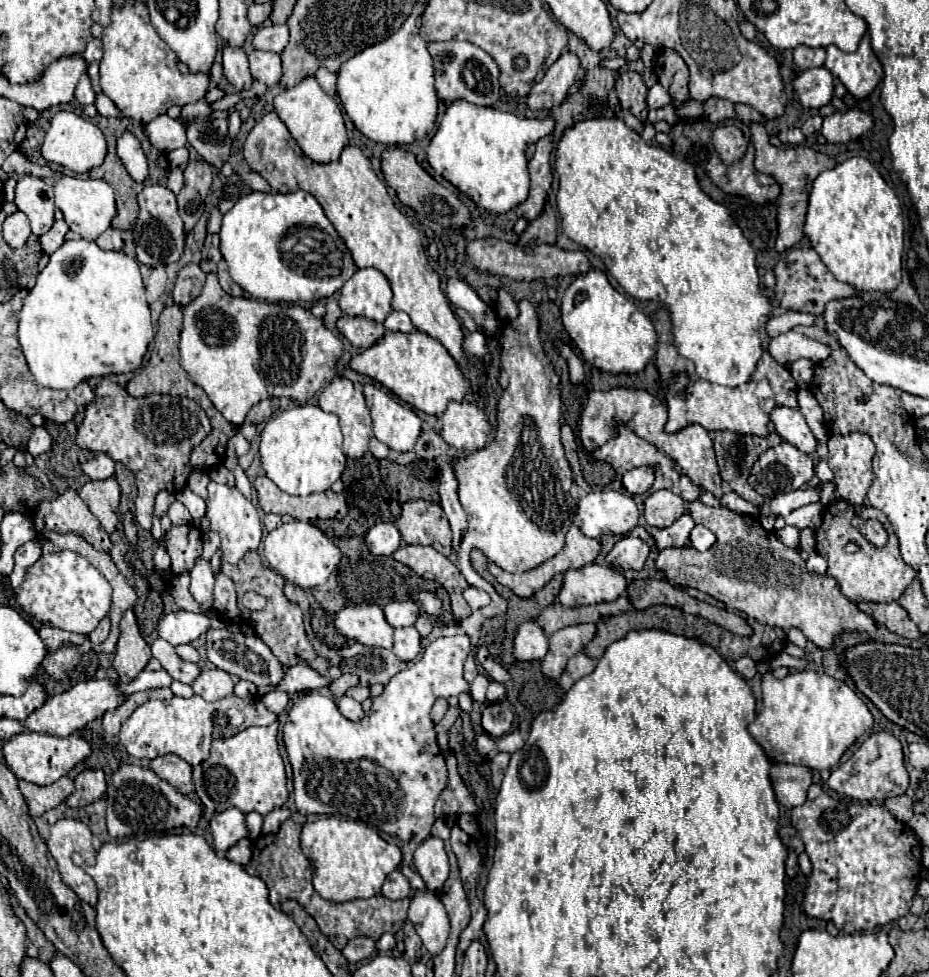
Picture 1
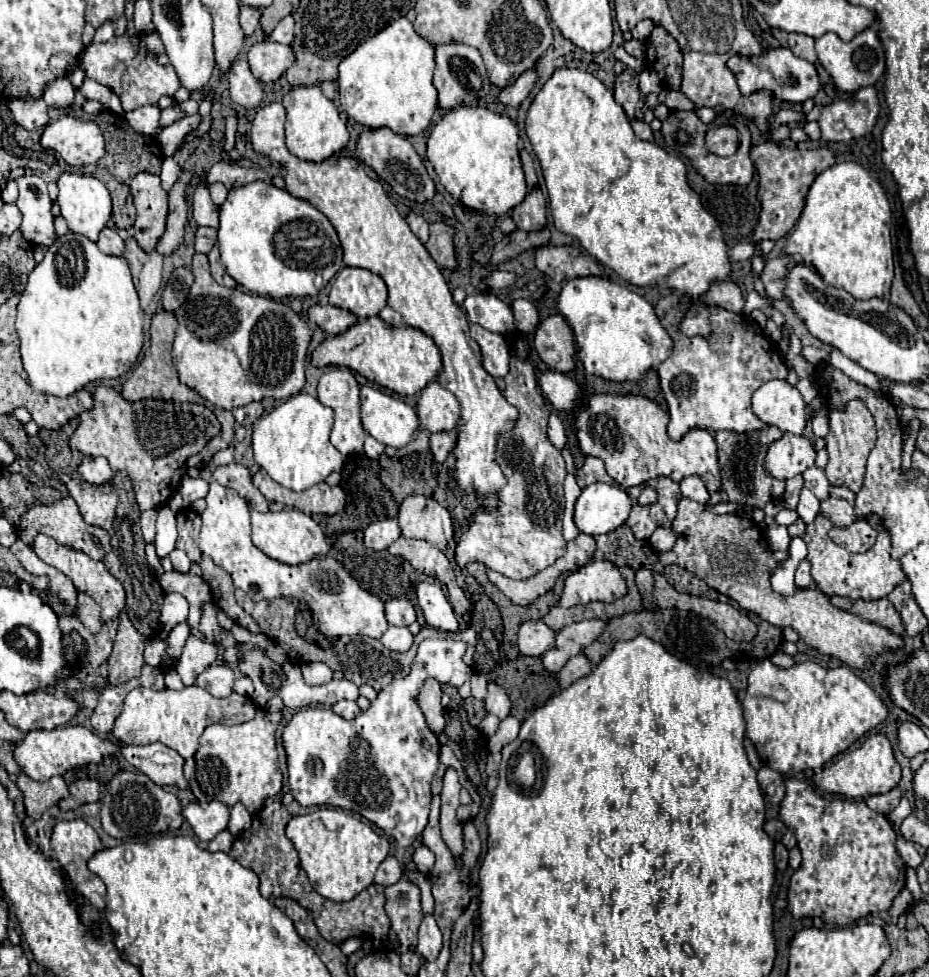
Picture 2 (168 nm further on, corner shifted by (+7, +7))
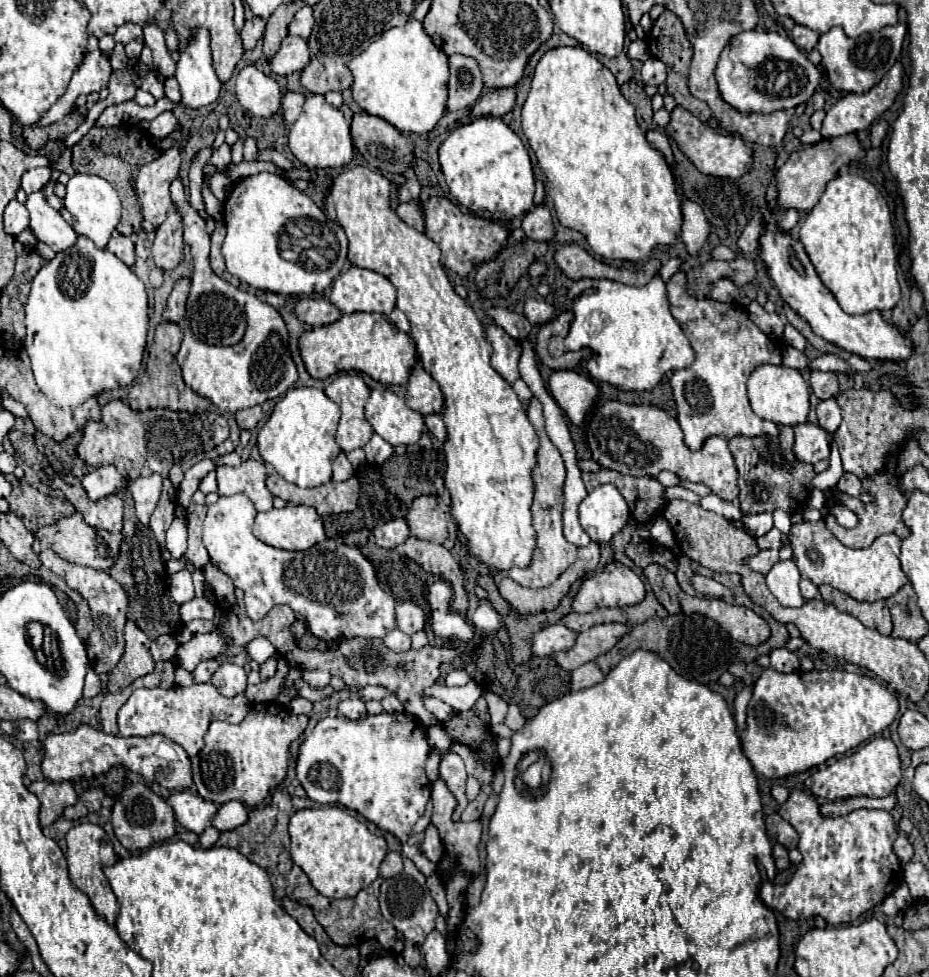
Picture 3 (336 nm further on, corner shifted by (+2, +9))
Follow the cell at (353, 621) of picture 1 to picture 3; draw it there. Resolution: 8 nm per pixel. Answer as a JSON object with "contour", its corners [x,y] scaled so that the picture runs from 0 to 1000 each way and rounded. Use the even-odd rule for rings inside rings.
{"contour":[[[257,505],[251,509],[236,509],[236,513],[225,519],[219,533],[219,558],[225,564],[227,576],[247,589],[255,603],[262,603],[268,634],[279,636],[296,619],[309,619],[326,629],[333,646],[348,656],[371,656],[380,652],[412,654],[425,644],[425,613],[408,601],[402,576],[386,560],[350,552],[330,564],[296,562],[281,556],[270,546],[274,527],[272,515]]]}

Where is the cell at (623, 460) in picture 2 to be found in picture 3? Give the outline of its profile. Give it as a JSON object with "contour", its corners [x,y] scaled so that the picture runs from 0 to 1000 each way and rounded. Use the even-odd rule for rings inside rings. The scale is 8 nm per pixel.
{"contour":[[[653,410],[634,429],[632,453],[638,470],[651,480],[666,482],[679,488],[707,486],[709,482],[722,482],[746,494],[757,494],[780,513],[789,513],[795,507],[793,478],[783,458],[783,449],[763,447],[755,462],[744,462],[735,453],[735,441],[729,429],[720,427],[714,419],[703,415],[675,415],[666,410]],[[679,439],[688,449],[679,449]]]}

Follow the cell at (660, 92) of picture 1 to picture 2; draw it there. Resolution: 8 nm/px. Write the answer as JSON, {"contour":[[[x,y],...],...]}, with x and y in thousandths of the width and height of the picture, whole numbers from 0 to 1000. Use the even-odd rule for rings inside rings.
{"contour":[[[691,73],[689,75],[689,93],[691,93],[691,97],[710,95],[713,93],[710,81],[708,81],[708,77],[704,73]]]}

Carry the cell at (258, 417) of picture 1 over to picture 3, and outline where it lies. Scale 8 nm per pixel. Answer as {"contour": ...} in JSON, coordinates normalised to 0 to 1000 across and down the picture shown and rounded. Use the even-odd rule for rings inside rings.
{"contour":[[[277,415],[277,417],[270,417],[270,419],[255,421],[253,427],[255,427],[255,435],[257,435],[259,439],[270,441],[270,439],[277,437],[277,433],[283,429],[283,421],[281,421],[281,417]]]}

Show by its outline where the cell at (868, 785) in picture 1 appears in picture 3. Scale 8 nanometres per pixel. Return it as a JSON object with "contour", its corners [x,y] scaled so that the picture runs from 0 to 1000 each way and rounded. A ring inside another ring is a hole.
{"contour":[[[942,754],[927,767],[922,767],[916,773],[910,773],[890,785],[879,787],[873,791],[873,795],[867,797],[867,806],[877,814],[886,818],[914,818],[914,816],[955,816],[963,810],[963,806],[970,799],[970,779],[966,773],[966,765],[959,756]]]}

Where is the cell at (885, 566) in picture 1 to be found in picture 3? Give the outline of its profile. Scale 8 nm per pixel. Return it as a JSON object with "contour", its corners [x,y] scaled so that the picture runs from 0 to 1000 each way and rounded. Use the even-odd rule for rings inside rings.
{"contour":[[[867,533],[851,539],[849,558],[854,562],[854,574],[864,593],[873,593],[877,599],[897,599],[922,615],[957,613],[978,595],[968,578],[970,552],[966,548],[948,548],[938,556],[935,562],[914,562],[903,556],[886,533]]]}

